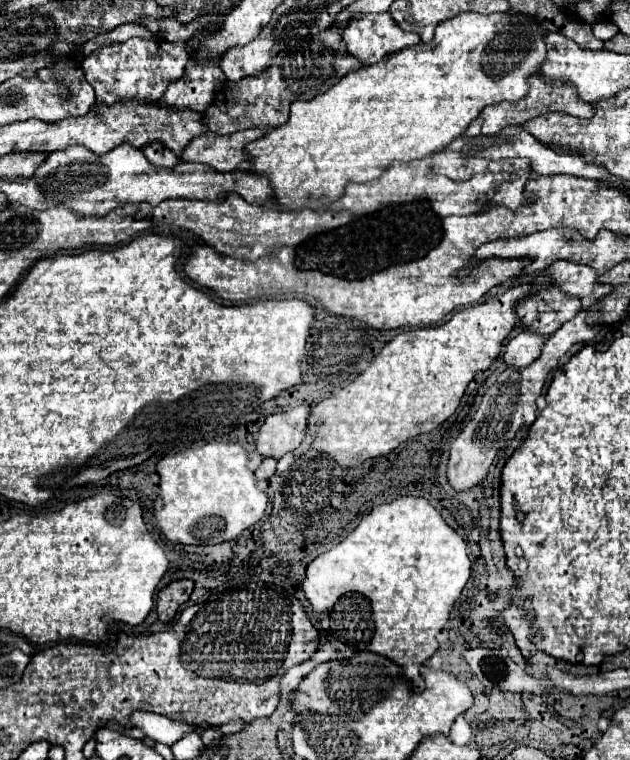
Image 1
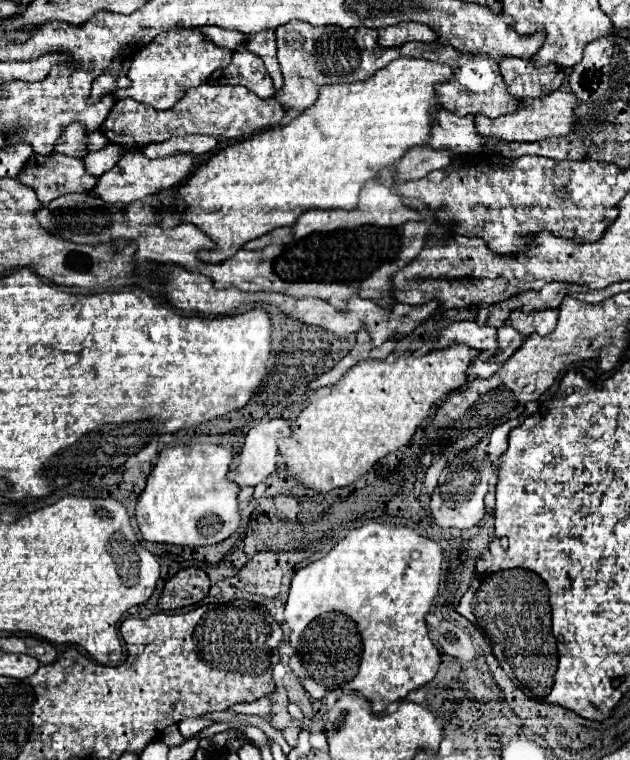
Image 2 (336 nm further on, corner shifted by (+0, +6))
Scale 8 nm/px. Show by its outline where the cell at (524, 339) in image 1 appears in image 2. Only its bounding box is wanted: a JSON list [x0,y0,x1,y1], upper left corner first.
[434,322,498,360]

